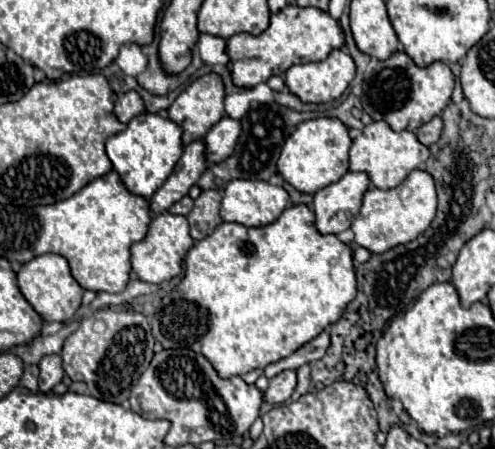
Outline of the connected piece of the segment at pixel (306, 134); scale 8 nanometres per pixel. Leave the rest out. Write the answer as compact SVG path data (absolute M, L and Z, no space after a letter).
M320 117L310 119L298 125L298 129L286 139L276 169L278 175L290 183L300 193L316 193L330 183L336 183L348 171L348 149L352 141L348 137L348 129L342 121Z

